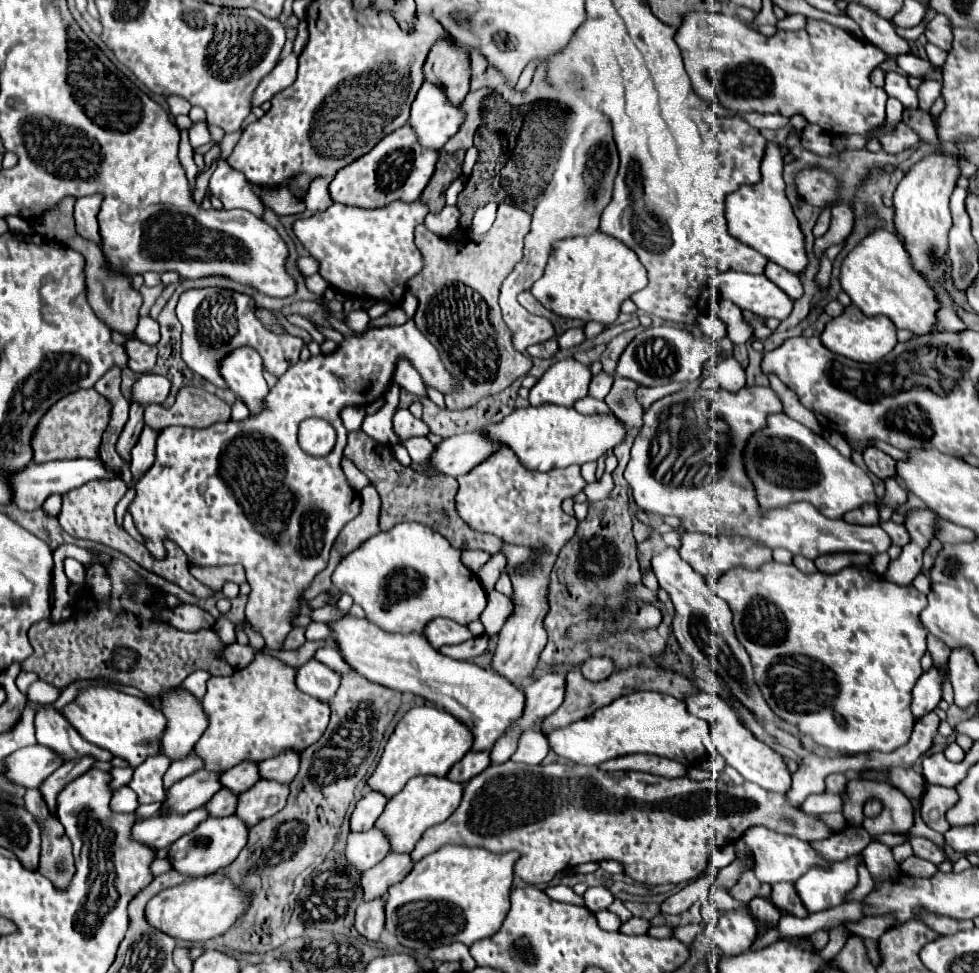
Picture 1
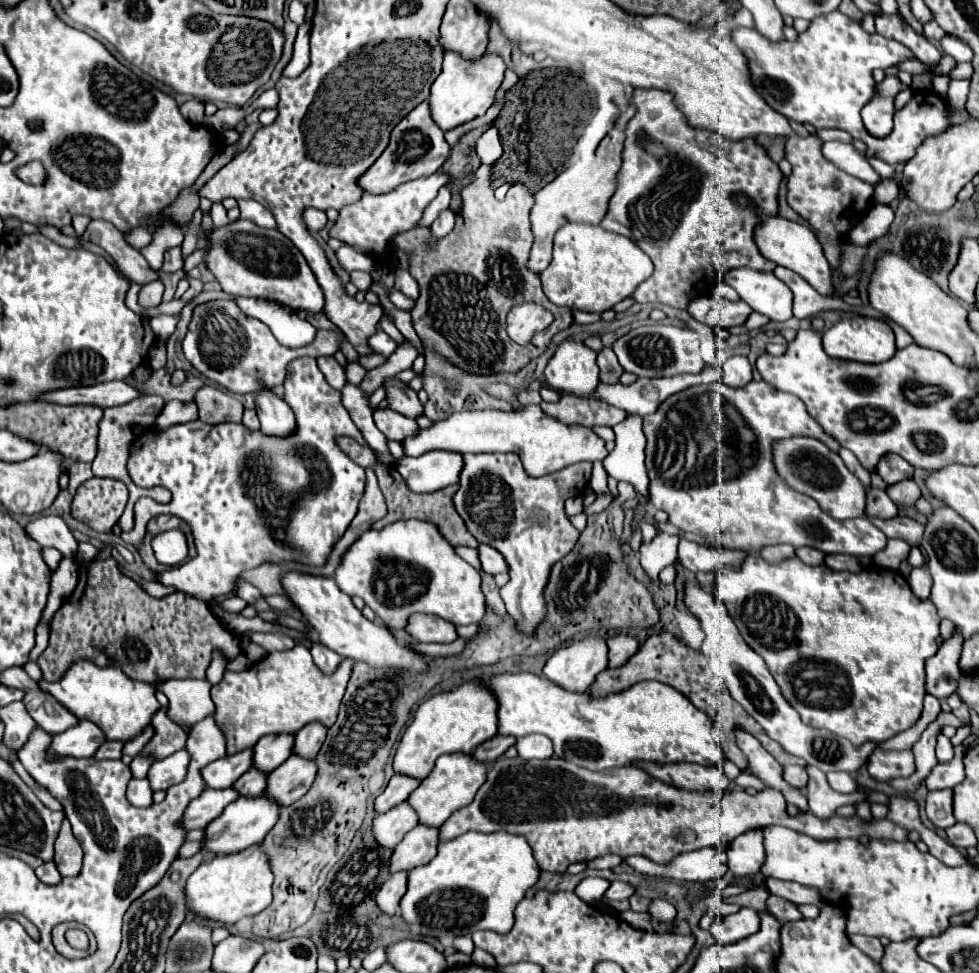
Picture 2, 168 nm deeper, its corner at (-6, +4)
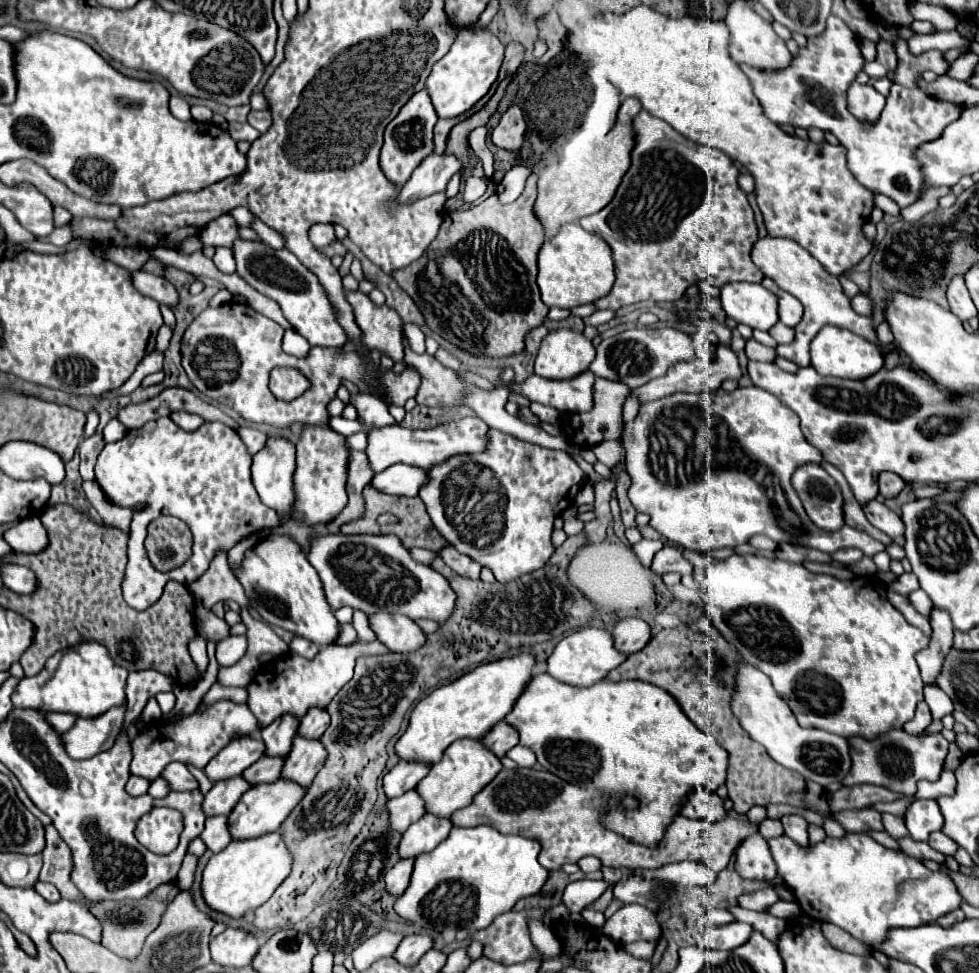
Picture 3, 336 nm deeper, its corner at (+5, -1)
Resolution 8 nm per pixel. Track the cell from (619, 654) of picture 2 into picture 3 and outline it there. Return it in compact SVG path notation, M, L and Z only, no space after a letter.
M627 617L617 623L613 637L615 637L615 645L619 647L619 651L631 655L649 643L651 627L643 619Z

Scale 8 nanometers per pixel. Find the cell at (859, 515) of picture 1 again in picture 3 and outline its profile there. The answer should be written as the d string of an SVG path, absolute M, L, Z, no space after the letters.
M871 501L865 509L865 515L869 519L871 525L875 525L877 529L881 529L883 533L887 533L893 543L897 545L905 545L905 537L903 537L903 521L899 519L899 515L895 515L889 507L885 507L879 501Z

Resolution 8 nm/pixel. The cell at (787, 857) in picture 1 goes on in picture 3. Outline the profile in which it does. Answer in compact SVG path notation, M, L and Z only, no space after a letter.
M847 833L841 839L827 837L821 843L805 849L791 841L787 835L781 835L769 839L769 847L775 863L779 865L779 877L795 891L795 899L801 911L813 921L827 921L845 929L867 945L881 943L891 927L927 925L961 905L961 895L951 877L929 871L921 861L909 855L885 849L867 833Z

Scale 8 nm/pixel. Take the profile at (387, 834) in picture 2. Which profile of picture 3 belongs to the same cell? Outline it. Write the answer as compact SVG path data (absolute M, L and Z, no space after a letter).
M409 789L401 797L389 799L387 809L391 817L391 829L405 831L411 823L425 815L425 801L417 793L417 789Z

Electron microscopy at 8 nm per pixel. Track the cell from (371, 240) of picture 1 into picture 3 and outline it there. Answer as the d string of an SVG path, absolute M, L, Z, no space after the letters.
M427 155L423 163L417 165L411 179L401 187L399 203L413 203L437 191L445 191L447 181L453 173L461 169L461 159L455 155Z

